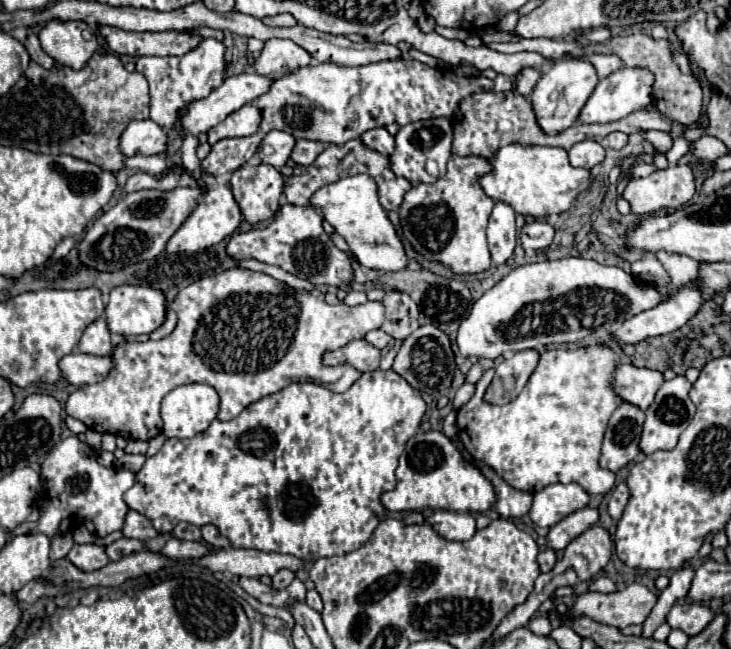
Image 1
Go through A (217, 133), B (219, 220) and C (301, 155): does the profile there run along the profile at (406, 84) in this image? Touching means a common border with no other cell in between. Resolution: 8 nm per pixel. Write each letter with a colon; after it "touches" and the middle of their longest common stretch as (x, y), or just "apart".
A: touches (248, 134)
B: touches (208, 174)
C: touches (313, 140)

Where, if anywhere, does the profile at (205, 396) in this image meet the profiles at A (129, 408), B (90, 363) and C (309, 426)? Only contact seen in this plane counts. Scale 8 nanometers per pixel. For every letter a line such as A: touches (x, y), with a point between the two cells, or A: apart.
A: touches (186, 384)
B: apart
C: touches (196, 434)

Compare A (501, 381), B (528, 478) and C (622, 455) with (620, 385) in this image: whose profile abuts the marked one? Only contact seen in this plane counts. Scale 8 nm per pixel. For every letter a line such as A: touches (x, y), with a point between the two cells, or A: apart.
A: apart
B: touches (613, 385)
C: touches (634, 404)

